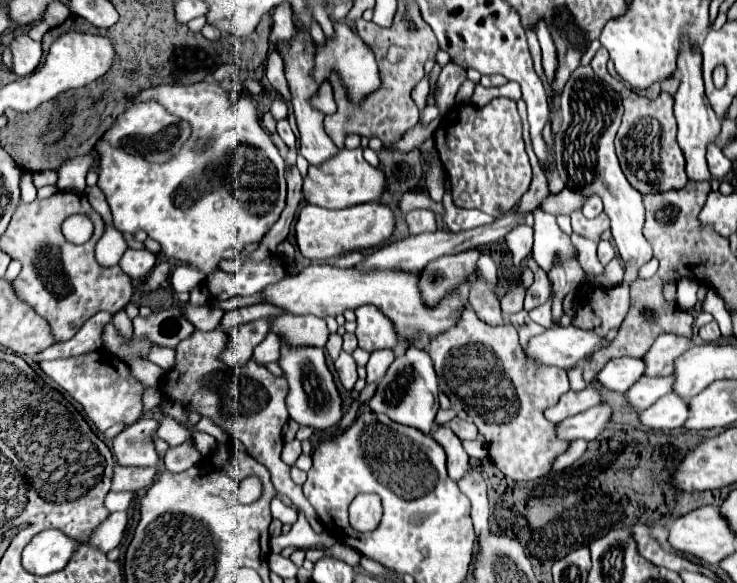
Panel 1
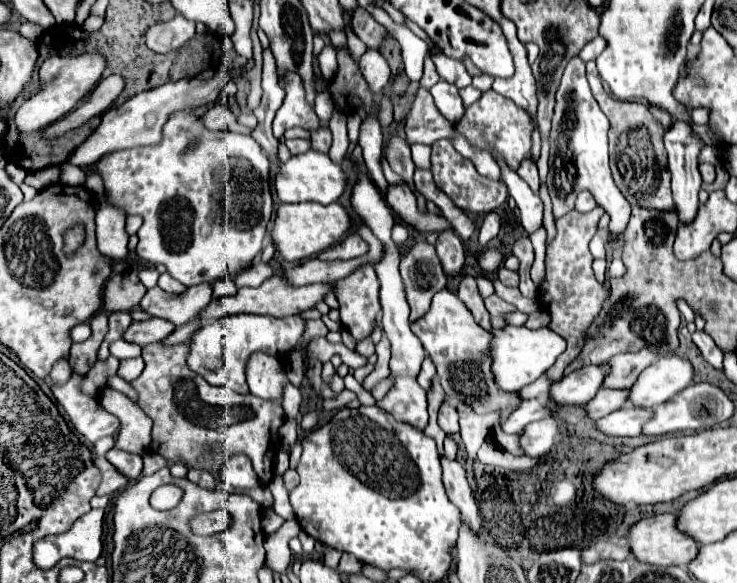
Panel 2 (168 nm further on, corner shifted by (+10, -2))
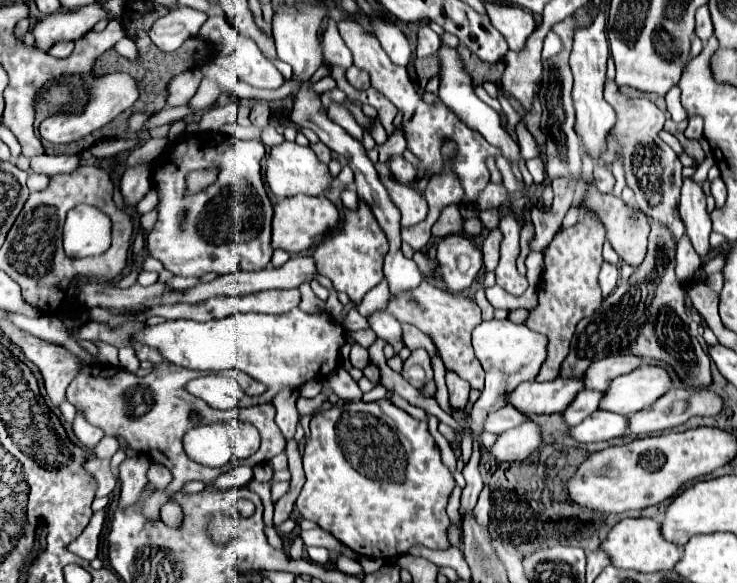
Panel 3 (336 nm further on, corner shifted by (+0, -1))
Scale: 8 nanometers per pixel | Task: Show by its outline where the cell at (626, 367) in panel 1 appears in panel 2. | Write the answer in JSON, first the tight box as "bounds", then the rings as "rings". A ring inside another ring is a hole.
{"bounds":[550,364,606,404],"rings":[[[606,364],[584,366],[570,376],[564,376],[550,388],[550,400],[556,404],[586,404],[602,388]]]}

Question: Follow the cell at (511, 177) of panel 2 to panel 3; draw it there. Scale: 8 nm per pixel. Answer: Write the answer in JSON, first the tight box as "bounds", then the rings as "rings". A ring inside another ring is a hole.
{"bounds":[438,43,520,163],"rings":[[[440,43],[438,57],[440,57],[440,87],[438,87],[438,97],[440,97],[440,101],[442,101],[444,105],[448,105],[470,129],[476,129],[476,131],[484,133],[484,137],[486,137],[488,143],[500,147],[500,149],[502,149],[502,155],[504,155],[506,159],[512,159],[514,163],[518,163],[520,151],[518,151],[518,145],[516,145],[514,137],[500,127],[498,113],[474,95],[472,77],[470,77],[470,73],[466,73],[464,63],[462,63],[458,51],[456,51],[454,47],[446,45],[446,43]]]}

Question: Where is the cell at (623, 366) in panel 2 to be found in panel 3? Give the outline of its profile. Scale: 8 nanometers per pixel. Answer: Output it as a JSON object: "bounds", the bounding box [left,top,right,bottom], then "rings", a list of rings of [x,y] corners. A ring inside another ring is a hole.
{"bounds":[582,353,642,391],"rings":[[[617,353],[616,355],[608,355],[602,359],[594,360],[592,365],[588,367],[588,371],[584,373],[582,381],[584,381],[584,389],[594,389],[594,391],[606,391],[608,383],[624,373],[630,373],[632,369],[640,367],[642,359],[634,357],[630,354]]]}

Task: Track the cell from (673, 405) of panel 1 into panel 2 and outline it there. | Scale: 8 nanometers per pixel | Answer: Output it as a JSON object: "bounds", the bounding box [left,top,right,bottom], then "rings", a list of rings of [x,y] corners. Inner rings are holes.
{"bounds":[596,406,652,436],"rings":[[[638,406],[620,408],[606,418],[596,420],[596,426],[610,436],[640,436],[642,426],[650,420],[652,410],[642,410]]]}

